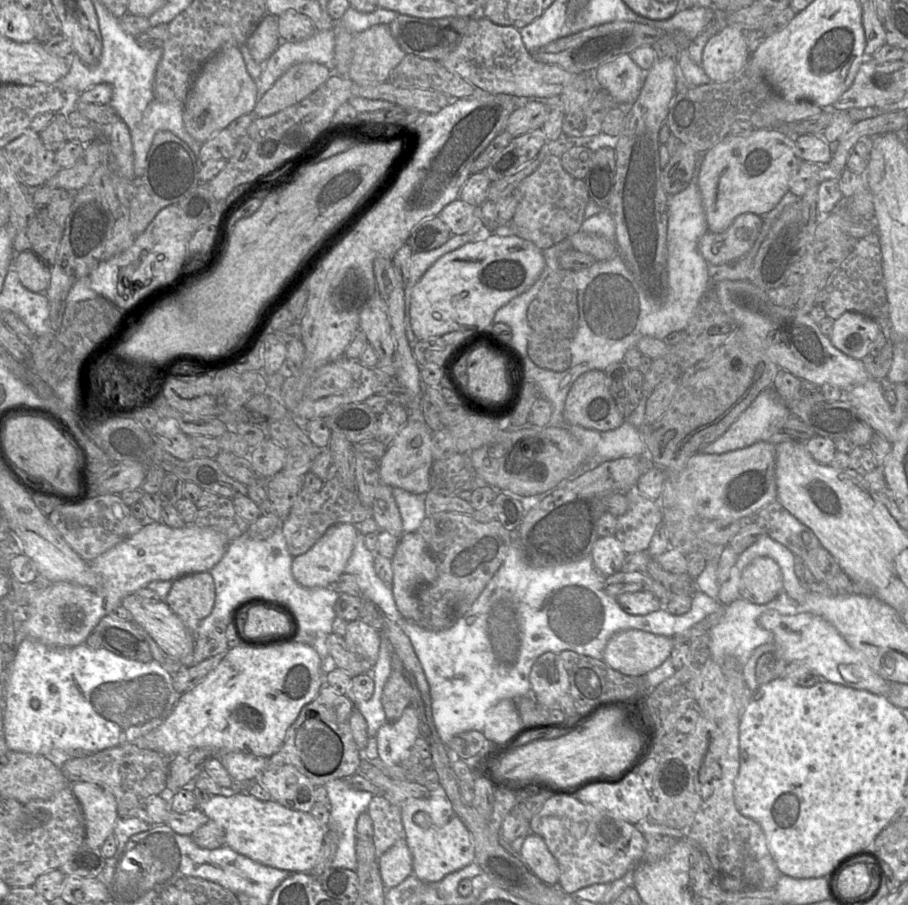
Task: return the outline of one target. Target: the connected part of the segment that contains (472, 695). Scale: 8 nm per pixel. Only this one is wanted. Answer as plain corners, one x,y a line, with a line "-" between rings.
358,533
344,572
352,574
356,578
361,596
382,610
386,617
396,623
409,638
429,685
435,729
445,745
459,733
471,730
482,731
488,711
500,700
517,700
530,695
529,675
532,666
546,652
558,654
569,650
580,656
603,659
604,650
609,639
616,633
629,629
680,638
709,615
721,612
722,605
727,605
740,598
742,572
757,557
770,557
777,562
783,575
783,591
791,600
797,604
802,603
808,593
807,586
795,574
795,555
783,544
773,540
768,535
764,535
760,536
755,543
738,555
735,565
730,570
729,578
720,585
721,590
719,591
718,600
701,591
696,591
693,594
691,609
686,614
675,616
661,608
646,615
631,615
621,608
616,597
611,597
606,593
604,583
600,582
591,557
567,564
535,566
520,553
516,535
513,533
512,544
505,560
470,610
451,628
443,631
431,631
402,617
397,609
391,587
386,586
376,574
374,555
365,547
364,535

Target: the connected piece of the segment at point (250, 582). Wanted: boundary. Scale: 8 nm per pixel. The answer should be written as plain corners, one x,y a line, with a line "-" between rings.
281,527
267,539
252,540
246,534
229,543
221,560
209,571
215,584
215,603
213,610
200,622
197,631
210,631
216,623
229,621
229,616
244,601
265,597
288,604
299,621
297,641
312,647
320,657
328,655
327,638
332,633
333,620
336,617
334,605
340,593
330,587
308,588
300,585
292,575
293,556
289,553

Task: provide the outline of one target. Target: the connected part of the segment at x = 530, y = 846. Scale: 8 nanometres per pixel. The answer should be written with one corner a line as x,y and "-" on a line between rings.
528,834
524,838
519,854
543,883
557,885
559,880
558,863
540,836

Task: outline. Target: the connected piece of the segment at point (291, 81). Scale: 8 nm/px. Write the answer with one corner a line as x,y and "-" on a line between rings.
316,62
292,66
257,100
256,117
269,117
301,102
324,84
331,74
329,68

